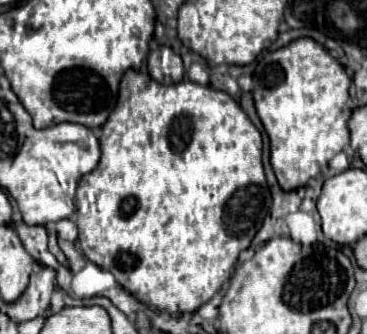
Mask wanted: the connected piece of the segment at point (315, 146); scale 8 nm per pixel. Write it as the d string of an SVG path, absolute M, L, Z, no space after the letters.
M301 37L291 41L289 45L267 53L255 67L253 73L253 101L257 115L269 135L271 143L271 167L283 191L295 191L305 187L309 179L317 177L319 171L349 145L349 129L347 119L351 117L349 107L349 87L351 77L345 67L329 55L325 47L309 37Z

